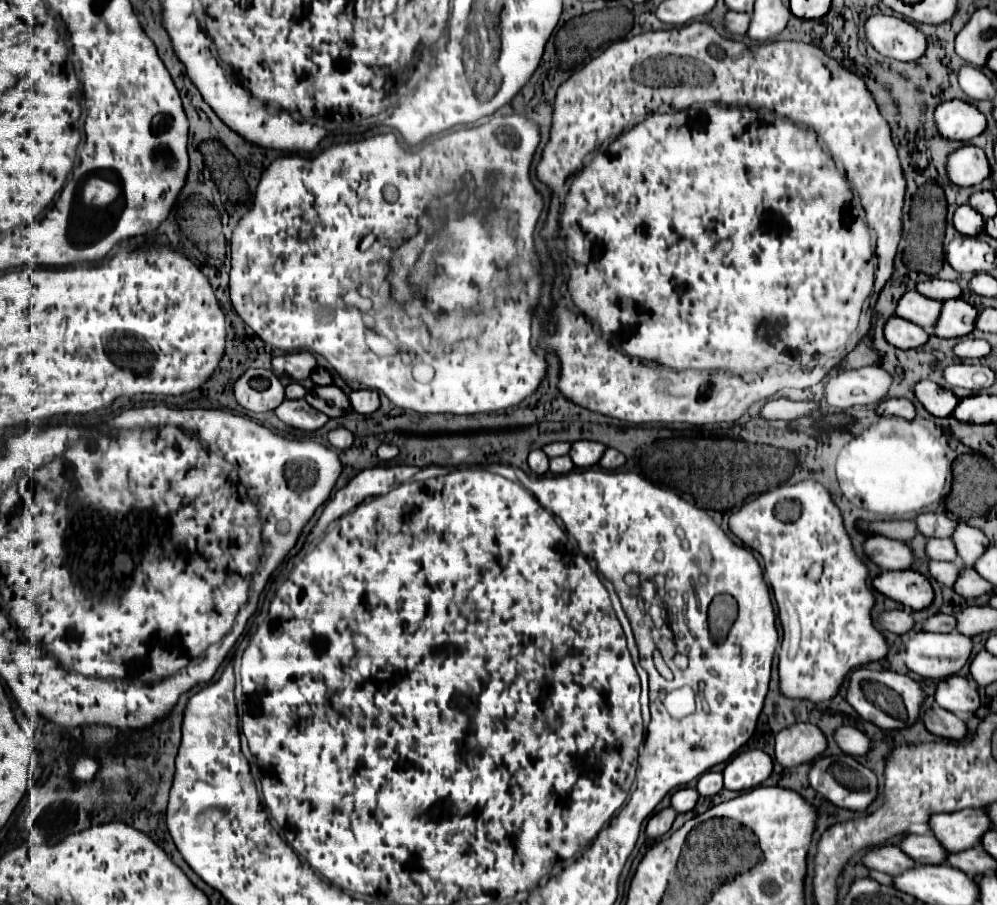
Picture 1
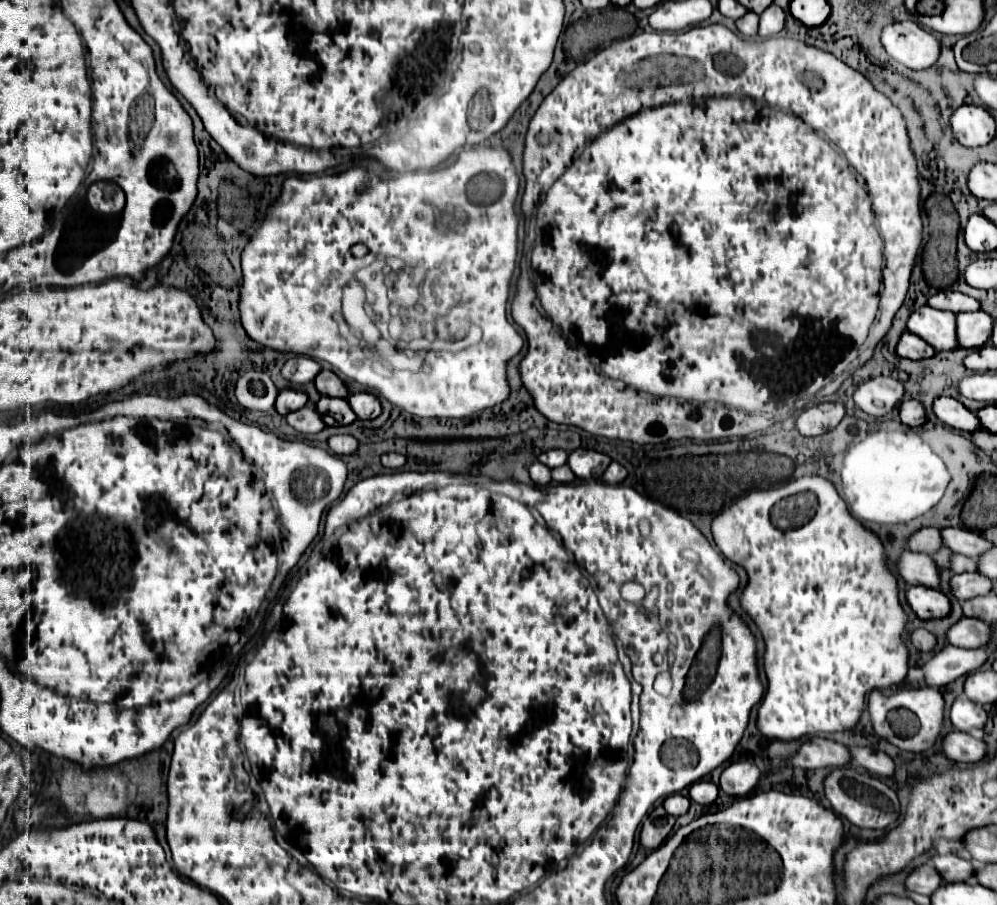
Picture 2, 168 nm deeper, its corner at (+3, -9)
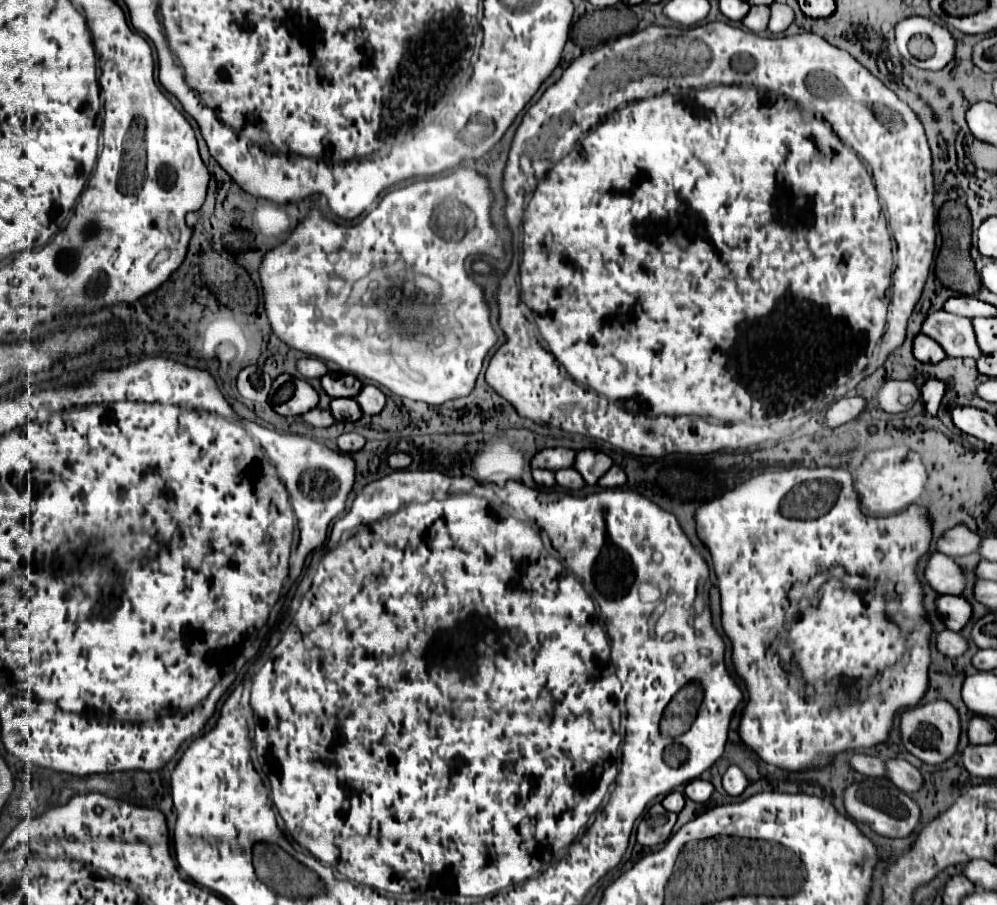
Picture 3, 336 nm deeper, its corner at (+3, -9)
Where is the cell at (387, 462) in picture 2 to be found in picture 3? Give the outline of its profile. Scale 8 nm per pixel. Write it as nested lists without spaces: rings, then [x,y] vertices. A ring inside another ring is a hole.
[[[393,453],[393,455],[389,455],[389,467],[405,469],[409,465],[411,465],[411,457],[407,453]]]

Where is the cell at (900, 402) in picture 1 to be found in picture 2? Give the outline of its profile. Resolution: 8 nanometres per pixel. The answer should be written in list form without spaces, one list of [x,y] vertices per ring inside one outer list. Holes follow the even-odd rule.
[[[915,399],[903,401],[899,405],[899,419],[907,427],[917,427],[917,425],[923,425],[927,421],[925,411],[923,411],[923,405],[919,401],[915,401]]]

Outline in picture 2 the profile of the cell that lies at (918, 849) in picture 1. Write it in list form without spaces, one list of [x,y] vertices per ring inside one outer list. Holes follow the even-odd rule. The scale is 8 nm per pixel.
[[[955,853],[931,855],[931,863],[937,869],[937,873],[941,873],[943,881],[947,881],[947,883],[973,879],[973,865]]]

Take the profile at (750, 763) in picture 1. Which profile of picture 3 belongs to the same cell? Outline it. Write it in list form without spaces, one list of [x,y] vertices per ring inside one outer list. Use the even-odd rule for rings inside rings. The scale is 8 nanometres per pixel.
[[[729,767],[727,769],[727,773],[723,775],[723,789],[731,795],[731,797],[737,797],[737,795],[741,795],[743,791],[745,791],[745,787],[749,785],[749,781],[747,781],[747,777],[743,775],[743,771],[739,769],[739,767]]]

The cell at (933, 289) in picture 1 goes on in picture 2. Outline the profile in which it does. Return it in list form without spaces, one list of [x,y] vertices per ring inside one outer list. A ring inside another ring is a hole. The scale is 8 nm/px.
[[[947,289],[947,291],[939,291],[933,297],[929,297],[929,307],[951,311],[951,313],[961,313],[961,311],[977,311],[979,301],[959,291]]]

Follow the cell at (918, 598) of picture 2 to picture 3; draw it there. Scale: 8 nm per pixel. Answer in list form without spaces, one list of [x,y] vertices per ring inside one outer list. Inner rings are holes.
[[[941,595],[937,599],[937,611],[943,615],[945,625],[951,631],[961,631],[973,615],[973,607],[963,597],[955,595]]]

